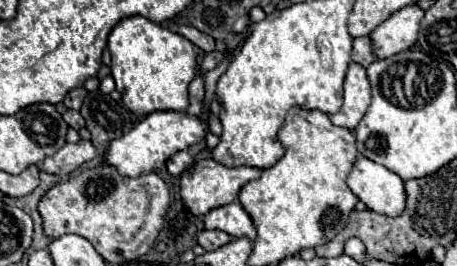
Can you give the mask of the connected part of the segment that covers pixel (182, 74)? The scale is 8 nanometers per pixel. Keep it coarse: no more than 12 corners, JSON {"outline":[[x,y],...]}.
{"outline":[[143,16],[111,30],[133,114],[187,110],[197,50]]}

